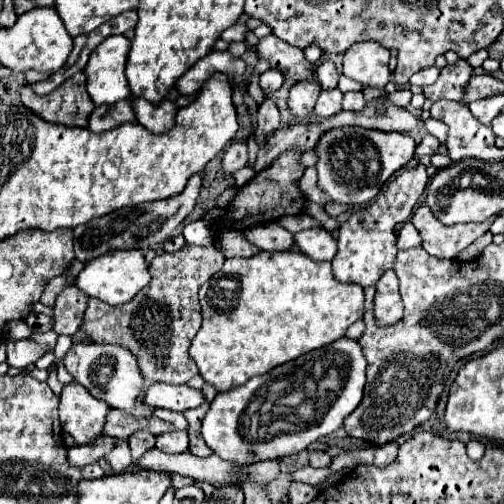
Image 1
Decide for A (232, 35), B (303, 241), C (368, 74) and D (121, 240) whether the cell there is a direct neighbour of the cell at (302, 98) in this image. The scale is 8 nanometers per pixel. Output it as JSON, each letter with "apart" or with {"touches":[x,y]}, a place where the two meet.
{"A":"apart","B":"apart","C":"apart","D":"apart"}

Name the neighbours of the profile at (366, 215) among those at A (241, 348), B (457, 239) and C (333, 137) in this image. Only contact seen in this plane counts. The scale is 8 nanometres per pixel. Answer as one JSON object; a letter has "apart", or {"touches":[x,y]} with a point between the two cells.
{"A":{"touches":[342,281]},"B":{"touches":[412,213]},"C":{"touches":[380,191]}}

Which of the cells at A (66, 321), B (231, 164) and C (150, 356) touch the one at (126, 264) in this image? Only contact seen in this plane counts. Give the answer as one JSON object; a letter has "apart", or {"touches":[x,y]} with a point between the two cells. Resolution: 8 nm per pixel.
{"A":{"touches":[81,290]},"B":"apart","C":{"touches":[130,299]}}

